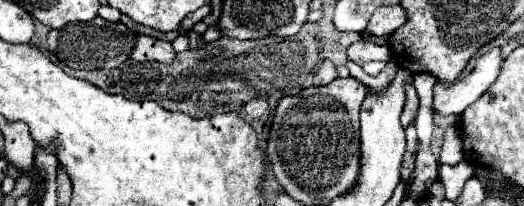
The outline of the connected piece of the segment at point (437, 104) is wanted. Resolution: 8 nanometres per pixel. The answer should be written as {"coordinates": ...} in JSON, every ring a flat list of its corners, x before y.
{"coordinates":[[492,49,478,57,476,67,470,75,442,89,442,83,434,85,432,109,438,115,460,115,470,103,474,103,498,77,502,67,500,49]]}

